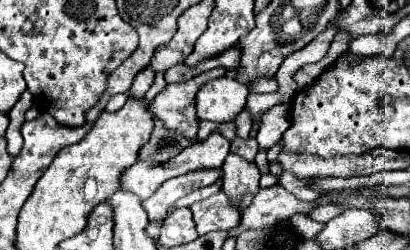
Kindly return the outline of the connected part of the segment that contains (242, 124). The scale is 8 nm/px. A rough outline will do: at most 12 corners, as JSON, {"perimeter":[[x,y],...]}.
{"perimeter":[[243,109],[237,119],[237,137],[249,135],[251,117]]}

